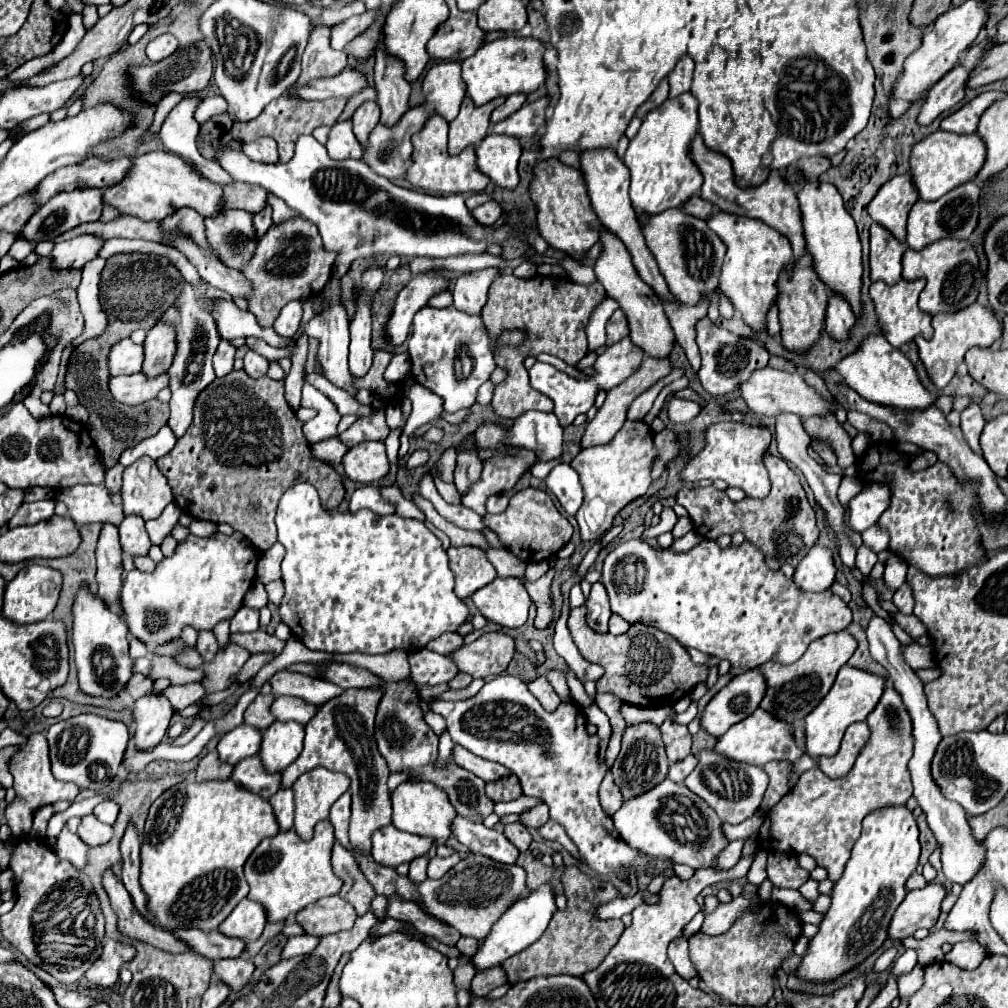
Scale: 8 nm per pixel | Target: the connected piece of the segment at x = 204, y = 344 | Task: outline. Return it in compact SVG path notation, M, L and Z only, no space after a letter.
M202 281L200 287L192 287L190 283L184 285L184 291L178 299L178 303L174 307L170 307L164 317L160 319L162 323L172 323L176 327L176 337L178 337L178 353L174 357L172 367L168 369L170 375L170 391L172 391L172 399L170 399L170 419L168 419L168 427L172 429L172 433L176 437L182 437L188 429L188 425L192 423L192 409L196 403L196 393L200 393L200 389L206 389L214 379L214 369L212 369L212 355L220 343L216 325L212 321L212 317L206 313L204 305L200 301L196 301L196 291L206 293L208 283Z

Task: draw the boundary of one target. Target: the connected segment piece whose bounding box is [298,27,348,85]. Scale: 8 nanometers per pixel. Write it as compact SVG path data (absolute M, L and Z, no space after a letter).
M316 27L310 35L308 47L302 57L302 75L298 85L306 85L310 79L332 77L340 73L348 63L348 55L344 51L334 51L330 47L330 29Z

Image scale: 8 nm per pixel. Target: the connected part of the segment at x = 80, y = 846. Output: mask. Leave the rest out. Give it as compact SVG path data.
M66 825L56 837L56 853L60 859L68 859L80 871L88 865L88 845L84 845L84 841L80 841L78 835L70 833Z

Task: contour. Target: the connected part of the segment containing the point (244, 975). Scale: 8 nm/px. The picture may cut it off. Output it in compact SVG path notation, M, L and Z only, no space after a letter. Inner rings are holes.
M222 959L214 963L214 975L222 979L230 989L240 991L252 977L254 973L254 963L248 959Z

